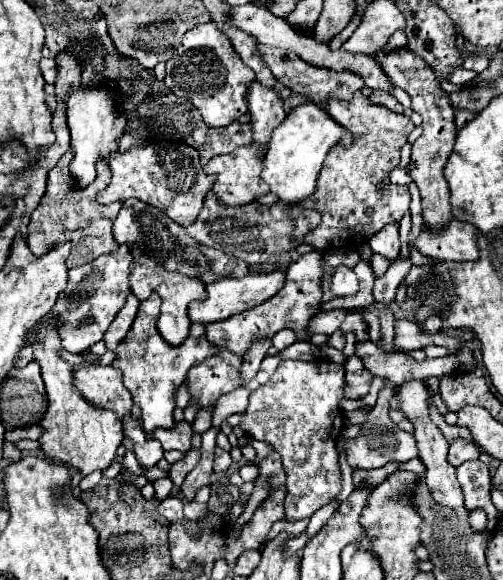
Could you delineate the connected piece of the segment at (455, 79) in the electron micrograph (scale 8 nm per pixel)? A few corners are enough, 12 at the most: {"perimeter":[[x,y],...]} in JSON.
{"perimeter":[[456,68],[450,76],[452,84],[464,86],[476,78],[474,70]]}

